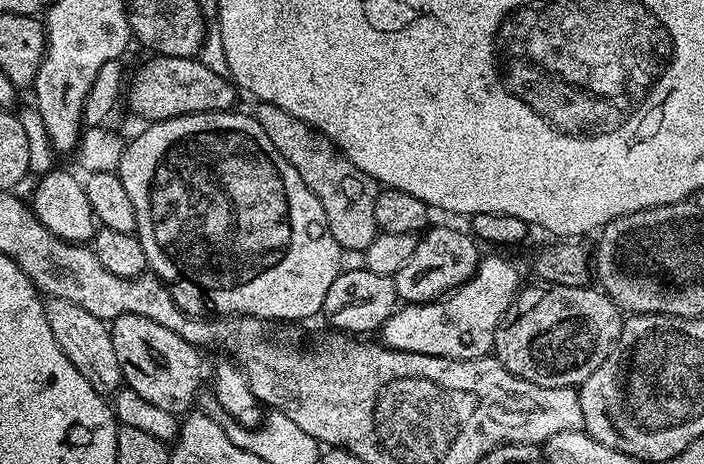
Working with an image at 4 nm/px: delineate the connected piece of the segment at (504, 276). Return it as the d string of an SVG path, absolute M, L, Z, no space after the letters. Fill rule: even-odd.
M485 255L476 265L475 272L448 295L425 304L404 304L397 307L391 318L384 323L382 343L385 348L393 348L399 352L430 354L455 360L477 360L480 356L487 356L493 351L492 343L496 337L500 320L516 299L516 294L521 287L520 272L516 269L514 261L507 260L504 256Z

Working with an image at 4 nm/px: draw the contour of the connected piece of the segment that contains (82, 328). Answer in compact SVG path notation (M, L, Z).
M49 299L44 309L46 310L46 322L50 322L50 330L58 346L62 346L66 358L74 362L78 374L82 374L82 378L86 378L86 382L90 382L90 386L94 386L96 392L115 393L121 387L123 372L114 352L114 342L109 325L105 321L94 318L94 314L82 310L82 306L74 306L74 302Z

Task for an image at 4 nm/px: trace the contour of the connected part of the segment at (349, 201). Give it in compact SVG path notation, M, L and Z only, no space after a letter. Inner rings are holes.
M263 102L255 106L256 121L262 130L266 130L266 138L274 142L278 154L282 154L282 158L286 158L286 162L298 170L302 182L306 182L314 198L322 202L322 210L330 226L330 234L334 234L334 242L338 242L342 250L363 252L370 246L370 242L374 242L378 231L374 222L374 202L378 191L376 179L358 170L354 162L347 160L331 138L294 118L294 114L286 114L282 106Z

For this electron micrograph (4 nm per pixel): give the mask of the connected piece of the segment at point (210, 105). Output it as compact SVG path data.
M153 55L140 68L136 81L131 81L132 97L128 104L136 116L141 116L144 122L157 120L169 120L186 114L198 114L199 112L230 112L237 107L236 95L238 89L231 79L223 71L215 72L208 64L203 64L203 59L187 56L186 58L174 58L173 56Z

